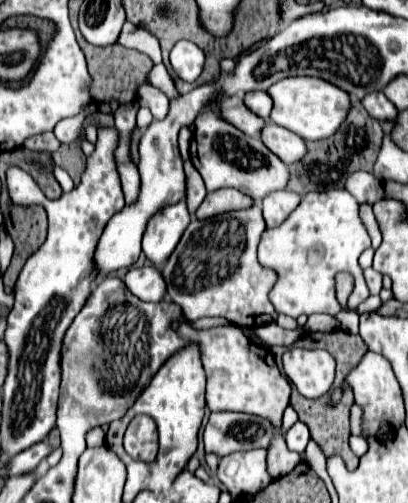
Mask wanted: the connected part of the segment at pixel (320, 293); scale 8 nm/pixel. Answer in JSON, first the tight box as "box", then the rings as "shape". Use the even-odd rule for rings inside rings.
{"box":[259,189,371,317],"shape":[[[331,189],[331,191],[321,191],[321,193],[307,193],[301,197],[301,203],[297,209],[277,227],[265,229],[261,243],[259,243],[259,263],[267,269],[273,269],[277,273],[277,283],[269,293],[269,299],[275,307],[277,313],[299,317],[299,315],[313,315],[313,313],[327,313],[327,315],[337,315],[343,307],[335,299],[335,273],[339,271],[349,271],[355,277],[355,289],[347,301],[349,309],[355,309],[361,301],[369,297],[369,289],[363,277],[363,271],[357,263],[359,255],[371,245],[371,239],[359,219],[359,203],[347,193],[345,189]]]}

